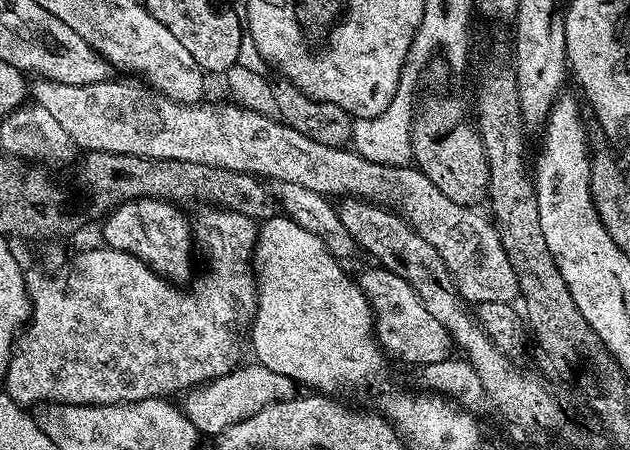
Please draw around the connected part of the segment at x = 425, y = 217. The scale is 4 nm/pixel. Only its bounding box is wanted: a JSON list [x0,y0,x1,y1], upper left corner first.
[30,78,521,305]

